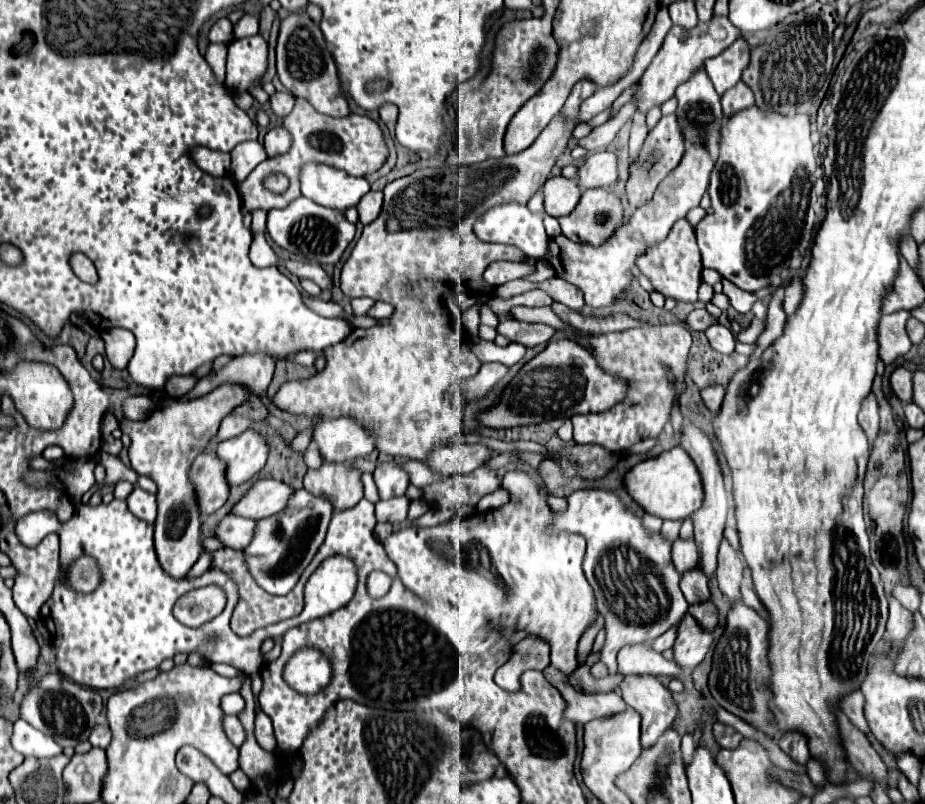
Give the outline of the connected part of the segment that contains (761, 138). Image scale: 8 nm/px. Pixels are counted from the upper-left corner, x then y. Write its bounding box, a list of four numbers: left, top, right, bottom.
[696,106,816,292]

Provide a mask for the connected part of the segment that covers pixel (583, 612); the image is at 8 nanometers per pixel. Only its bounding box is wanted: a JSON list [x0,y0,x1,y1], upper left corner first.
[382,470,598,676]

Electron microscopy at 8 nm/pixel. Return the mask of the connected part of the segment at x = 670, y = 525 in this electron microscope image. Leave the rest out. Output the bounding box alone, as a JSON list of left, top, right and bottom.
[662,520,682,542]

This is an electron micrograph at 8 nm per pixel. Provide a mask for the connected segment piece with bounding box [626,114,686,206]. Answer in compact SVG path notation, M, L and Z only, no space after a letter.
M676 114L662 116L658 120L658 124L648 132L648 136L640 148L638 162L630 162L630 166L628 166L630 176L626 182L626 198L628 198L630 206L642 206L652 200L656 186L668 176L668 172L674 170L674 166L678 166L684 150L686 148L684 148L684 140L682 140L682 130L678 128Z

